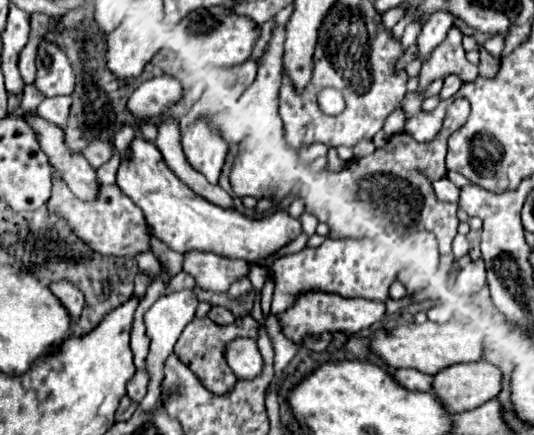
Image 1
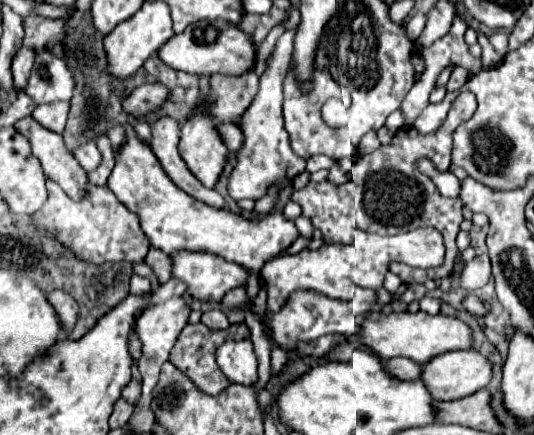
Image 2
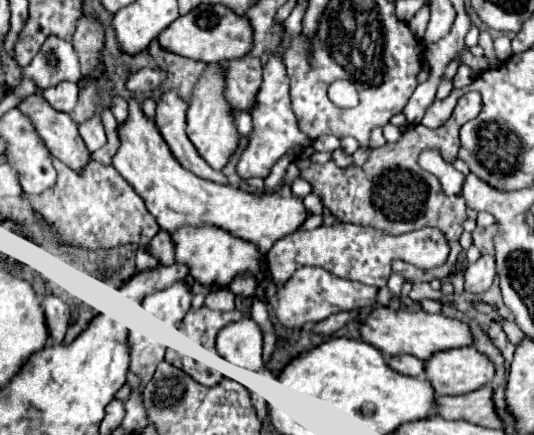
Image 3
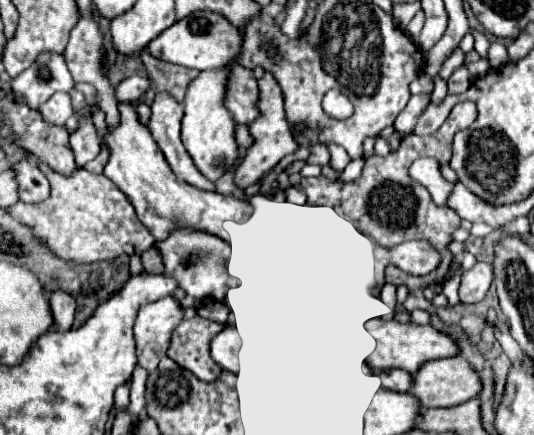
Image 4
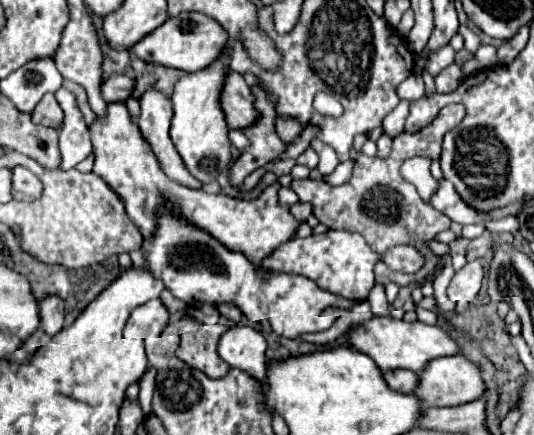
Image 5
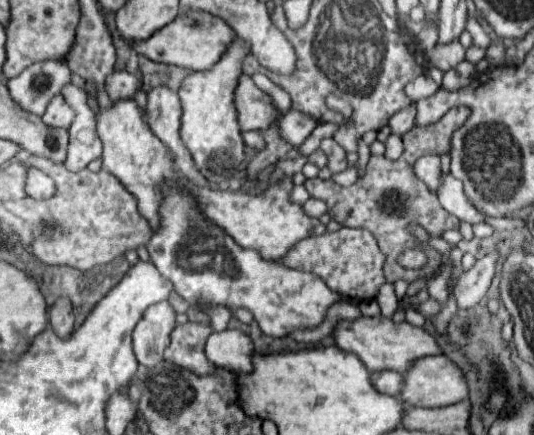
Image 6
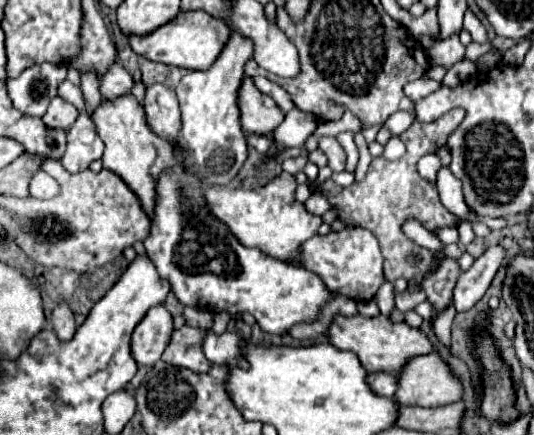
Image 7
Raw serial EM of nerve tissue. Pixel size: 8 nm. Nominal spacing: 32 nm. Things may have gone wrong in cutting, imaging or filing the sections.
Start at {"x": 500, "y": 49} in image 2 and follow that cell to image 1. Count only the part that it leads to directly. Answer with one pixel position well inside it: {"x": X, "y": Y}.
{"x": 494, "y": 45}

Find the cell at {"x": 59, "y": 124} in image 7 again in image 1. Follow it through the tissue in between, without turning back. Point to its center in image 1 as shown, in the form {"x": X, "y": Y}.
{"x": 56, "y": 111}

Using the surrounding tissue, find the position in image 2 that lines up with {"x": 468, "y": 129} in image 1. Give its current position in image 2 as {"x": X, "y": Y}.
{"x": 473, "y": 125}

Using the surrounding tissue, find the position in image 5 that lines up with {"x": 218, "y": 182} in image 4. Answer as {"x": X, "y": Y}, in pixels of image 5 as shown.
{"x": 208, "y": 183}

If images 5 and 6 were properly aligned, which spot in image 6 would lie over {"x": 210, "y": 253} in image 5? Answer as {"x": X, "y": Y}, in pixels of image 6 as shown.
{"x": 220, "y": 252}

